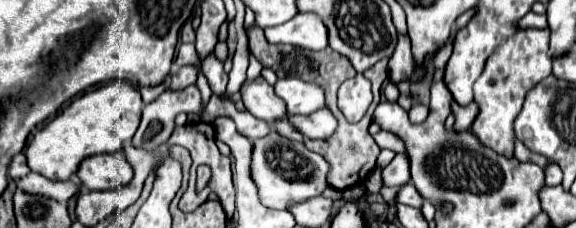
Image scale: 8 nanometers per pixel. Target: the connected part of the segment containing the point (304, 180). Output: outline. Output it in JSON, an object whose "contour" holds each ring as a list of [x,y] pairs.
{"contour":[[[273,129],[267,137],[257,139],[253,145],[255,153],[251,163],[251,175],[259,185],[259,197],[263,205],[271,209],[289,209],[311,197],[319,197],[329,187],[327,173],[331,165],[319,153],[309,151],[303,143],[293,143],[291,139],[279,135]]]}

